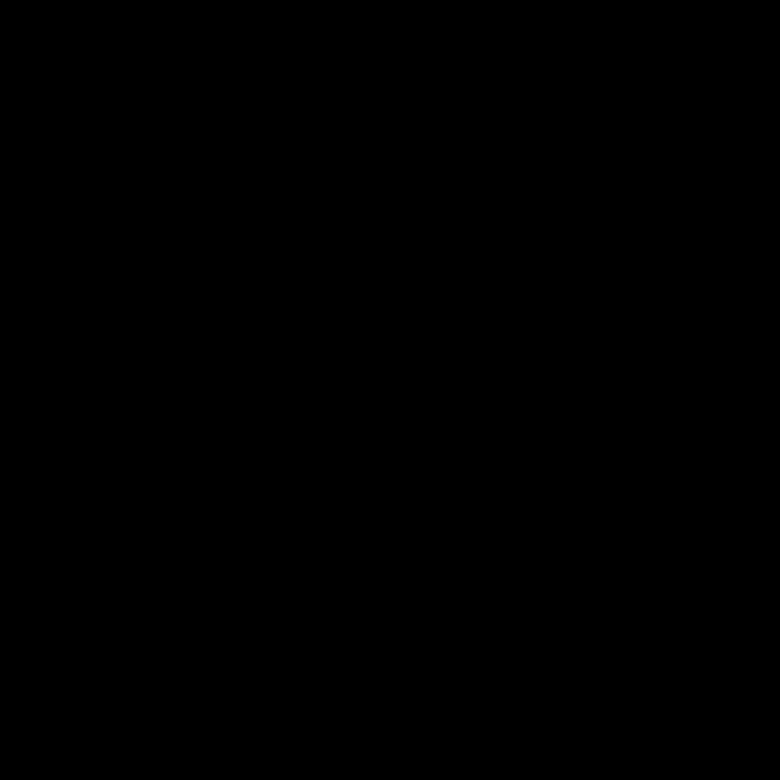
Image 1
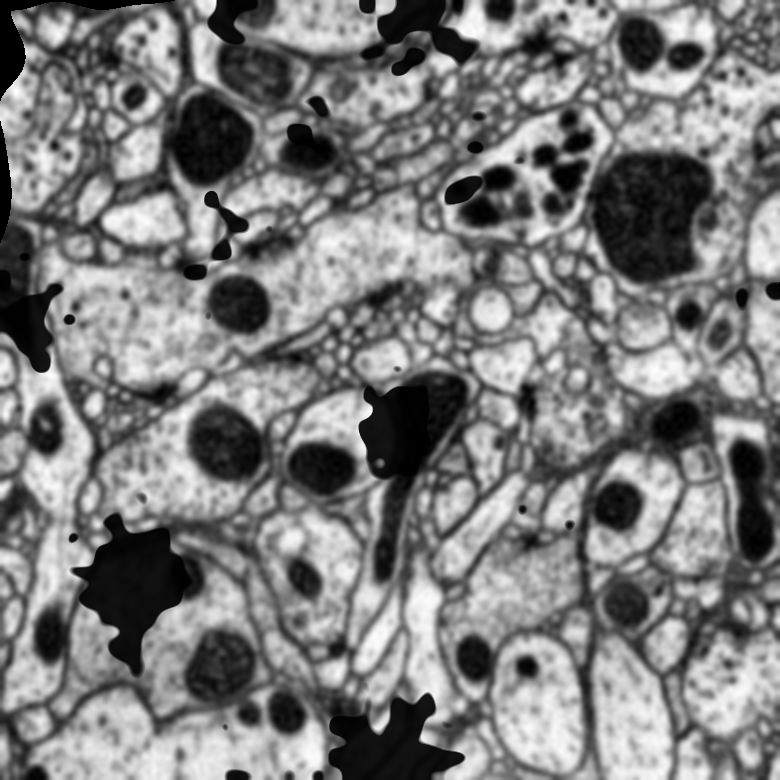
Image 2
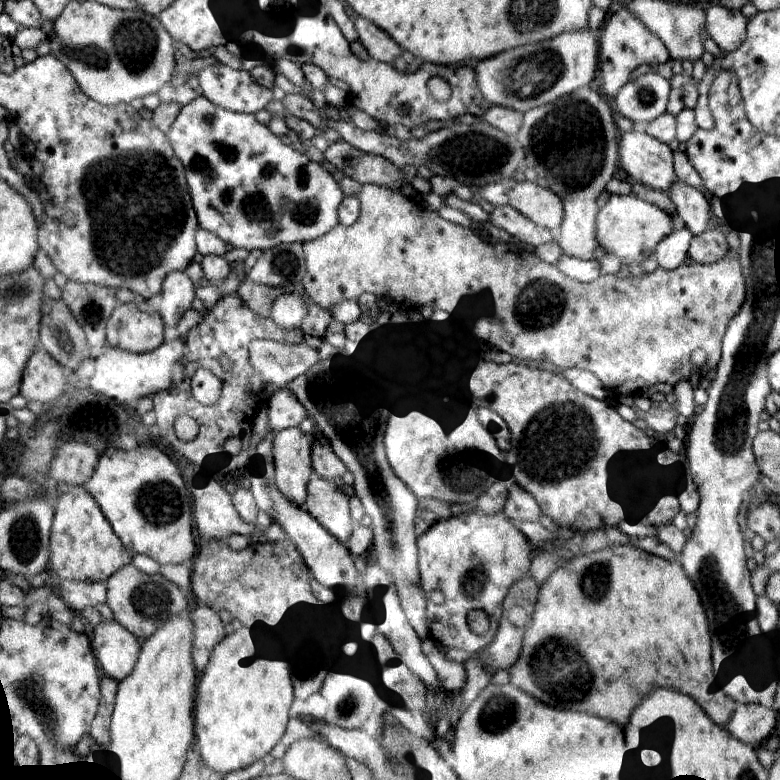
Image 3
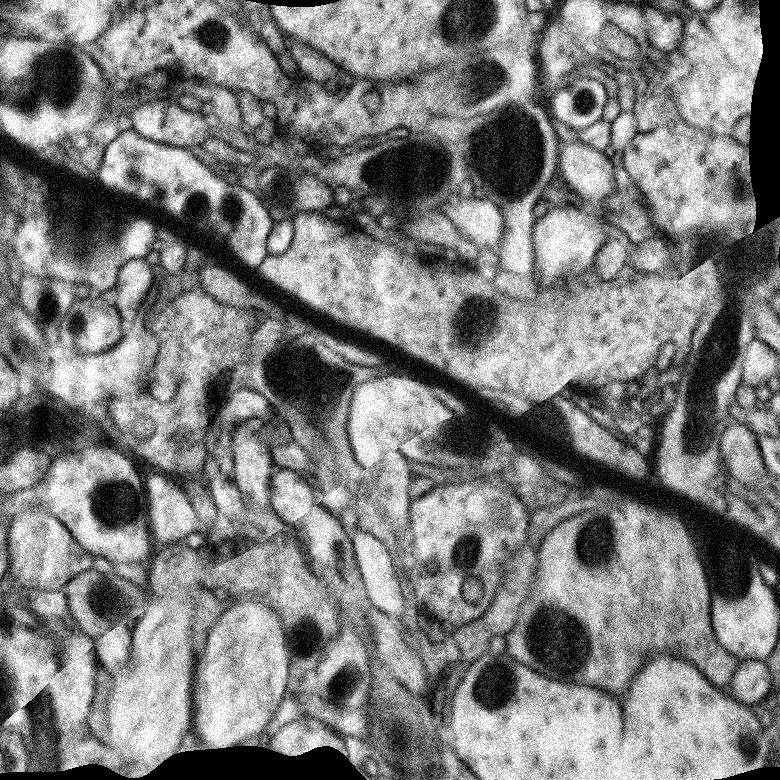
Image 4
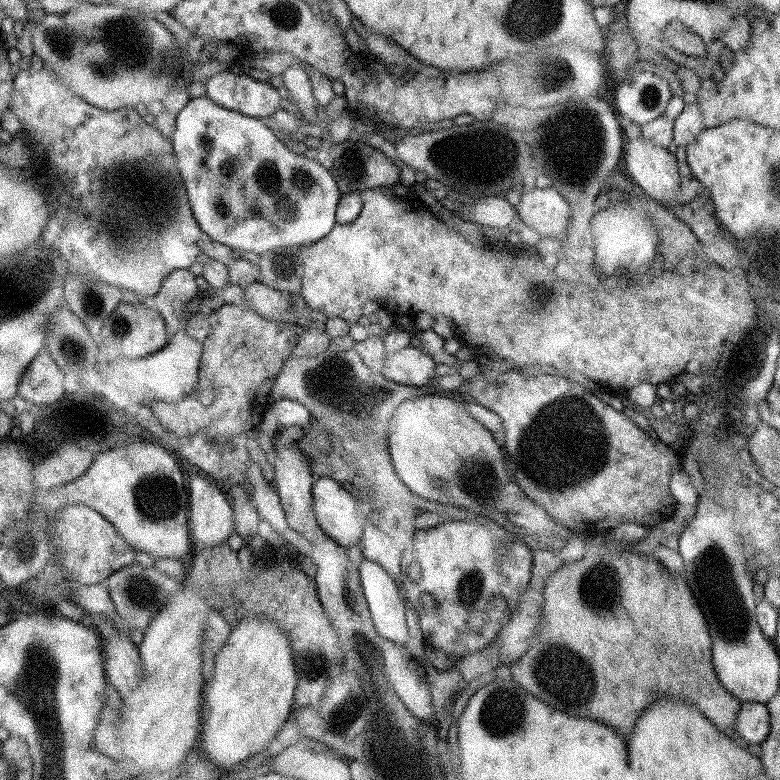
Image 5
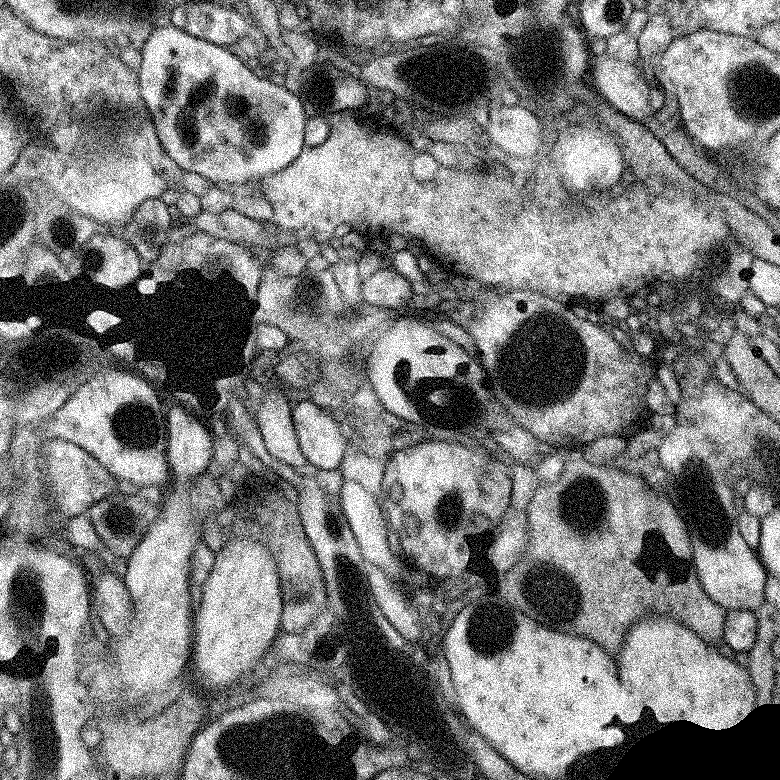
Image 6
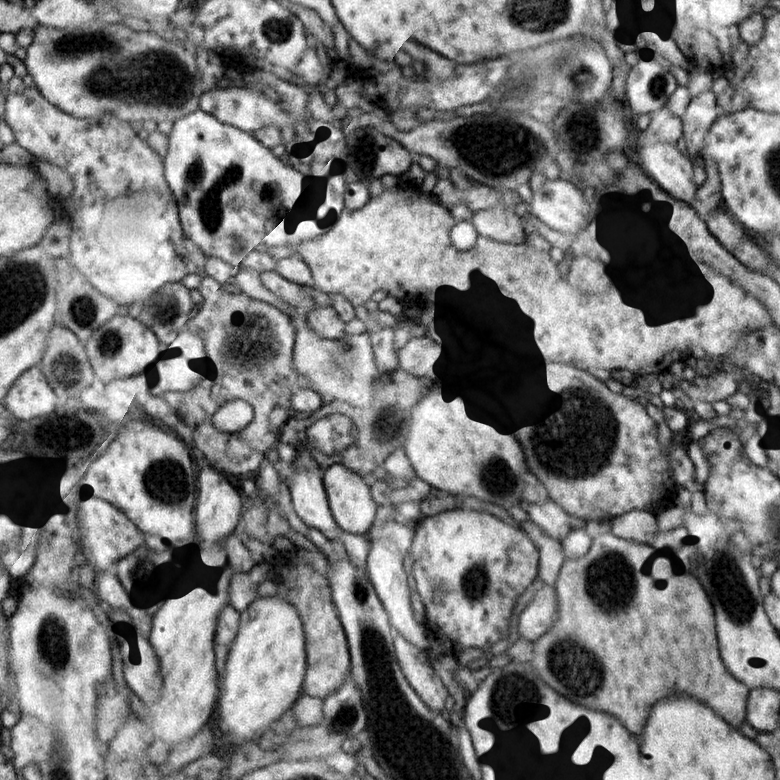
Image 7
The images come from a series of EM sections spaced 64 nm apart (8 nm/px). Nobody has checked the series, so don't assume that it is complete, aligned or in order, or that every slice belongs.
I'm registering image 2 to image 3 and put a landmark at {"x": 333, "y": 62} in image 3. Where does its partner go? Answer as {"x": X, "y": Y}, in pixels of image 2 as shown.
{"x": 446, "y": 62}

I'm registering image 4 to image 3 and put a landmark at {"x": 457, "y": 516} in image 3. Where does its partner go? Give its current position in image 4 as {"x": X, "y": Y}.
{"x": 451, "y": 480}

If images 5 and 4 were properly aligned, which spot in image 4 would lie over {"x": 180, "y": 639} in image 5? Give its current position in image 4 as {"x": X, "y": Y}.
{"x": 173, "y": 621}

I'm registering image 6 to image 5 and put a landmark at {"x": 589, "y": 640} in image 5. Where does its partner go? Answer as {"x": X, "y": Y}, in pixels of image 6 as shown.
{"x": 573, "y": 554}

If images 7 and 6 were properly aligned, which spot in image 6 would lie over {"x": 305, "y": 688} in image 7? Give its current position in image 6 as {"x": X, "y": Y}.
{"x": 282, "y": 626}

